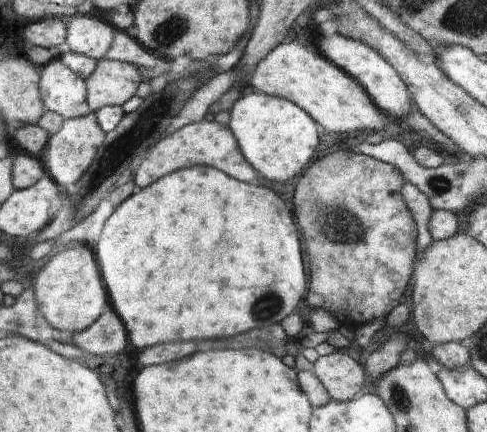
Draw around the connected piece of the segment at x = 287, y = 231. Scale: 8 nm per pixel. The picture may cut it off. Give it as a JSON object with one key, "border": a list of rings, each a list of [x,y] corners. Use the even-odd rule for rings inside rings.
{"border":[[[198,165],[198,167],[182,168],[164,176],[148,187],[142,188],[139,193],[133,193],[118,207],[115,207],[114,212],[104,224],[95,248],[105,286],[109,290],[110,306],[117,310],[119,317],[125,321],[126,329],[129,330],[130,343],[133,343],[136,349],[142,350],[156,344],[176,341],[202,343],[202,341],[210,341],[218,337],[238,335],[240,331],[246,331],[246,329],[265,328],[280,323],[286,315],[290,315],[306,293],[306,273],[304,273],[304,263],[302,263],[300,233],[286,204],[274,191],[266,187],[240,183],[216,168]]]}

